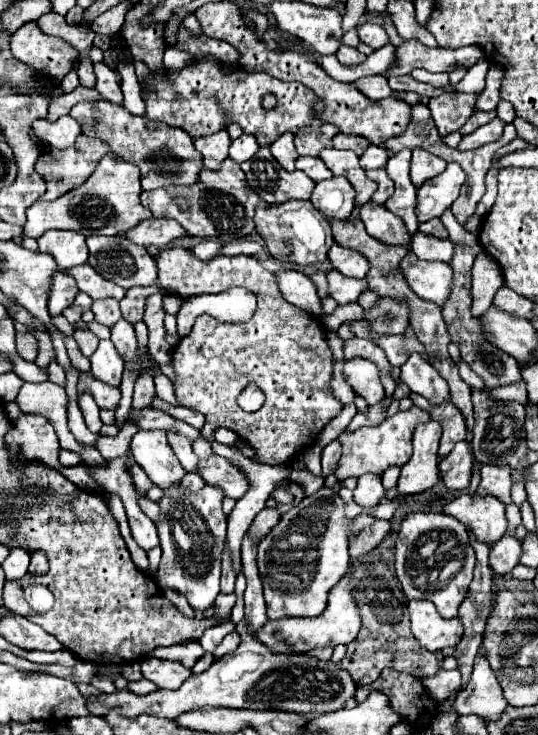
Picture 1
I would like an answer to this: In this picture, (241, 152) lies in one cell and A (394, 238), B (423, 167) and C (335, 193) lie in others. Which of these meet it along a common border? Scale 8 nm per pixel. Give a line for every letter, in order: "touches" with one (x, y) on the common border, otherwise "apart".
A: apart
B: apart
C: apart

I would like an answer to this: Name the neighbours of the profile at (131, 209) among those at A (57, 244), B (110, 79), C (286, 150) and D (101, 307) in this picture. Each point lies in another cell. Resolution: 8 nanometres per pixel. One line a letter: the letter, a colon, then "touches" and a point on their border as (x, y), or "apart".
A: touches (62, 229)
B: apart
C: apart
D: apart

